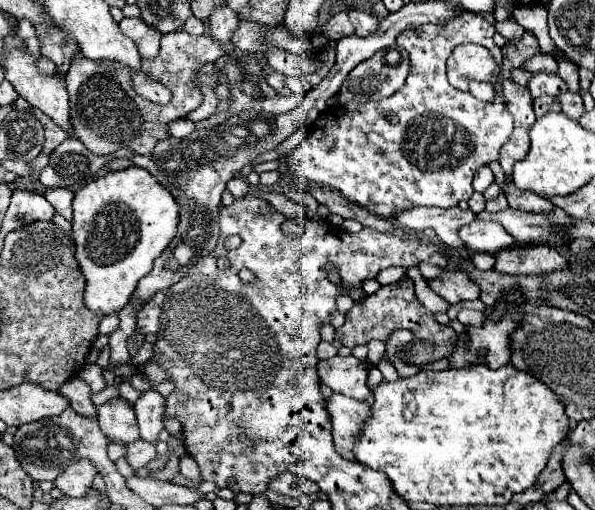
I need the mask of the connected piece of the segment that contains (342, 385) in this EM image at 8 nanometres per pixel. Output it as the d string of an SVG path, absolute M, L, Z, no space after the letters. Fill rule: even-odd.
M353 355L349 357L331 357L325 361L319 361L317 371L319 379L335 393L349 395L359 401L369 399L369 387L367 387L367 371L371 363L361 361Z

